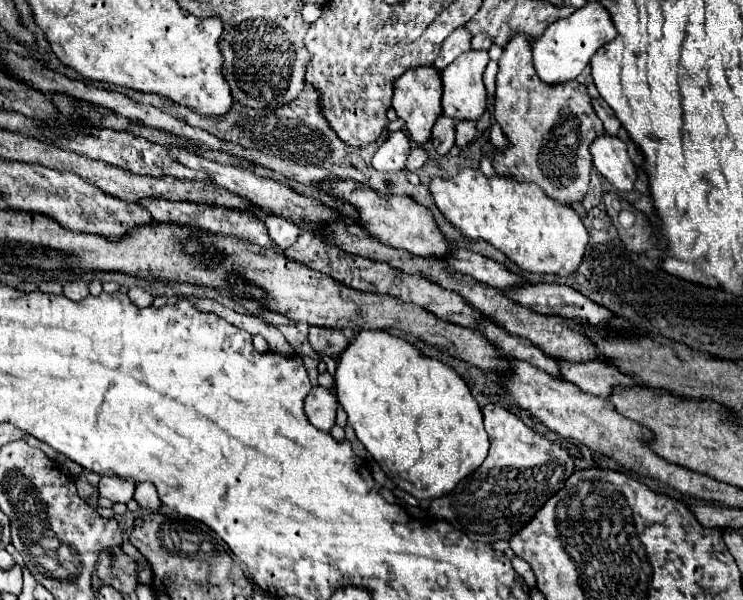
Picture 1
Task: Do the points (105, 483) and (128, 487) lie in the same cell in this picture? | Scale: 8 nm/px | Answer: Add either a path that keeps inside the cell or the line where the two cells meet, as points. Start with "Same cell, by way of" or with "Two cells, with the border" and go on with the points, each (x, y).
Same cell, by way of (117, 489)

